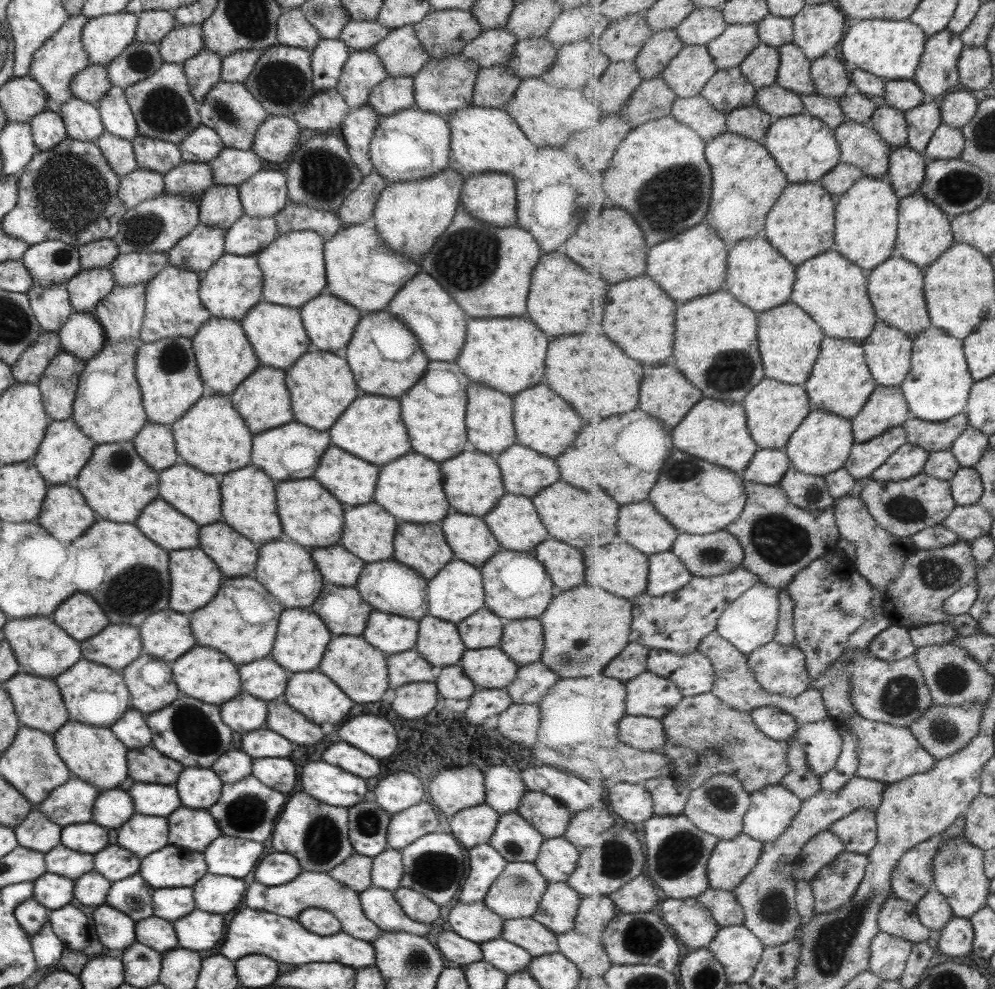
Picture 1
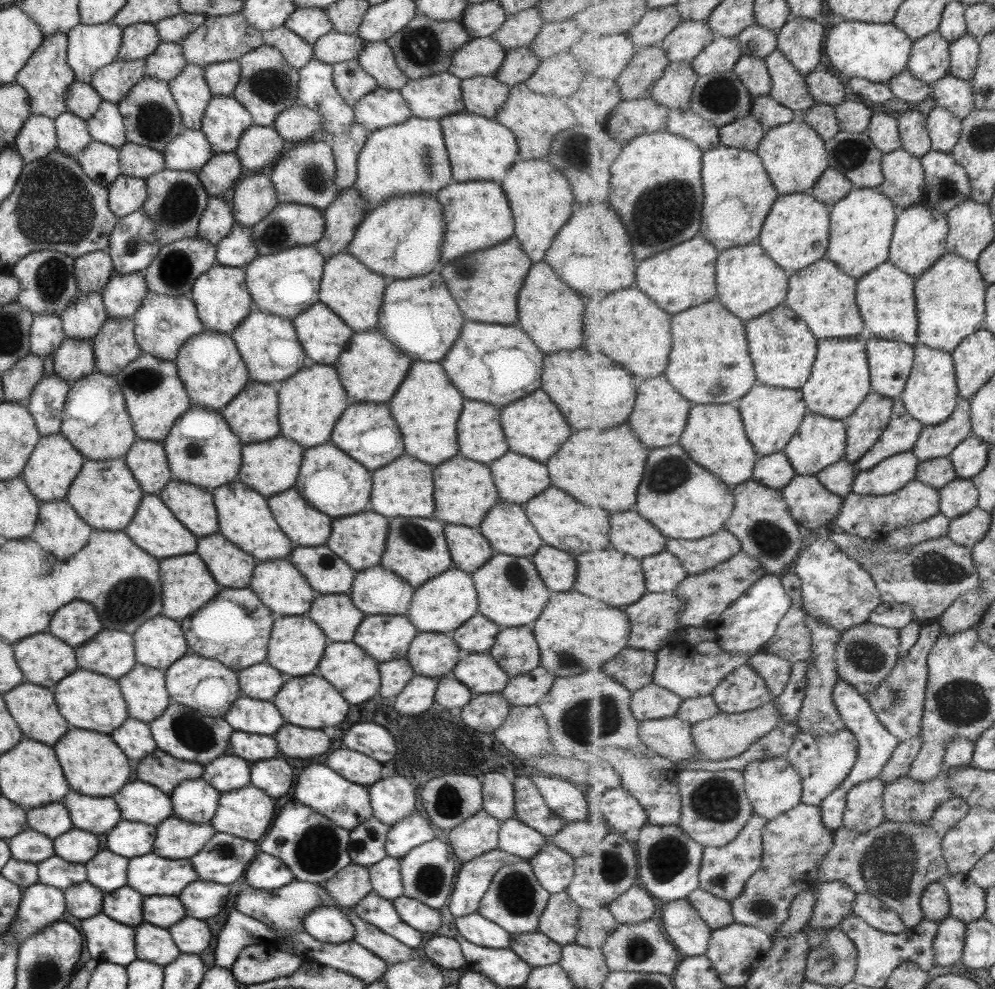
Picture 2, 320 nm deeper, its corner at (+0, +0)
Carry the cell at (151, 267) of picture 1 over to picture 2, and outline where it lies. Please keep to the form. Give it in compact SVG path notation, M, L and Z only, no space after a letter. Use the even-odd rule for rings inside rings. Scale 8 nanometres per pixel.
M142 272L113 274L100 292L107 319L131 318L147 293Z

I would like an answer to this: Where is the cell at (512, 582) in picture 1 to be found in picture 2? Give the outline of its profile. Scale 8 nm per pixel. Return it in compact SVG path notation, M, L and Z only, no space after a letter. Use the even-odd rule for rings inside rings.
M494 552L475 572L469 574L475 588L478 613L498 628L532 624L545 606L549 591L541 581L530 558Z

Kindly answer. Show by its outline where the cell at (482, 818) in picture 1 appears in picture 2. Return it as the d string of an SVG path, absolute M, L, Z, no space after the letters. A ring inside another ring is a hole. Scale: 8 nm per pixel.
M483 809L449 829L451 852L462 862L497 849L500 822Z

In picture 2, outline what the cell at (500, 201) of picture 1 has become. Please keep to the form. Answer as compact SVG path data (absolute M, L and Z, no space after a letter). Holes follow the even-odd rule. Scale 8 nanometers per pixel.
M487 180L450 182L440 188L435 197L443 212L444 238L440 246L439 262L449 264L465 252L491 248L513 238L514 222L511 209L500 183Z

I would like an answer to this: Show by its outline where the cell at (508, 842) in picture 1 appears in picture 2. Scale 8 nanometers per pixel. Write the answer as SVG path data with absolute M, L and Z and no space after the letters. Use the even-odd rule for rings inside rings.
M517 818L500 822L497 849L519 857L521 860L528 860L535 856L546 841L547 838L541 836L541 833L525 826Z

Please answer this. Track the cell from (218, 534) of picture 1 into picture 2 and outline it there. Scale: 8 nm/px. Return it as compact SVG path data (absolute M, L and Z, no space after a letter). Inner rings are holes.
M218 532L209 536L197 538L194 552L207 567L213 580L219 588L246 588L252 577L252 570L257 561L249 554L245 554L239 547L229 544L224 536Z

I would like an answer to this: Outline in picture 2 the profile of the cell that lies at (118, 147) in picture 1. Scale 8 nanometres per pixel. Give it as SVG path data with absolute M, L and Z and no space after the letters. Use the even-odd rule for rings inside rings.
M91 141L76 160L81 171L97 184L112 184L119 175L118 148Z

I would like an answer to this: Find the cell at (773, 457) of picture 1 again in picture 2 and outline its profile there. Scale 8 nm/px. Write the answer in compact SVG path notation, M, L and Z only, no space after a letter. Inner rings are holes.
M785 452L762 455L757 458L753 480L774 489L783 489L792 482L796 475L792 461Z

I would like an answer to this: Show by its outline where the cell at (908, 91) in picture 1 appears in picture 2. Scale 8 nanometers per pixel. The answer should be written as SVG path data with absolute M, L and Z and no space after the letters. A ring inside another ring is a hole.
M909 70L894 76L887 84L892 88L897 100L900 99L908 104L917 105L929 100L929 97L932 96L932 85L913 76L913 73Z

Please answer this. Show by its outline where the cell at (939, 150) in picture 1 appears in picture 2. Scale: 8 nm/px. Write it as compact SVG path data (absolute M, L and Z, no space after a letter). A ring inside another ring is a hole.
M936 106L928 114L928 130L932 138L932 150L950 153L960 143L962 119L947 108Z

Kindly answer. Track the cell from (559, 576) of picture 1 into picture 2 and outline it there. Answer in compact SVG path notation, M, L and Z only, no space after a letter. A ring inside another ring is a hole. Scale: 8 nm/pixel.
M541 545L531 556L536 571L549 592L572 591L576 568L572 555Z

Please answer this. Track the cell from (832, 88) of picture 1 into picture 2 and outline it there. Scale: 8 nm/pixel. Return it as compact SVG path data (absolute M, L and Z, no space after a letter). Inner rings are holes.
M820 67L807 75L808 89L816 98L816 103L839 105L845 103L845 84L826 68Z

